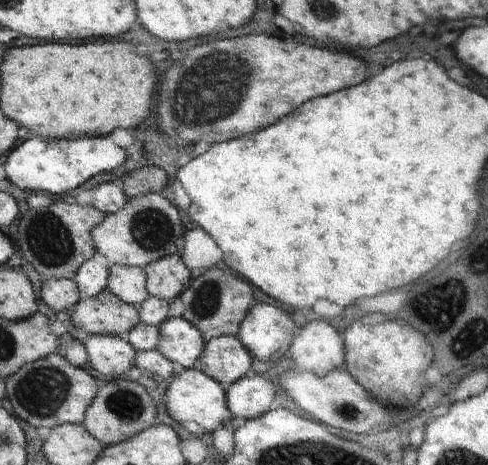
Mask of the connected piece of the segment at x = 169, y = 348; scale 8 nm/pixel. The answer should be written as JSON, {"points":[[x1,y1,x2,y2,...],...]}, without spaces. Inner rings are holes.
{"points":[[169,317,159,327,159,353,185,369,201,357,206,341,201,332,183,317]]}

